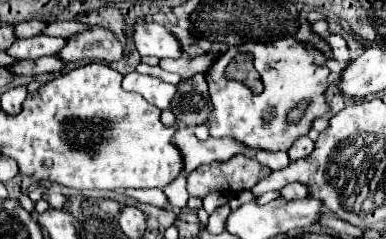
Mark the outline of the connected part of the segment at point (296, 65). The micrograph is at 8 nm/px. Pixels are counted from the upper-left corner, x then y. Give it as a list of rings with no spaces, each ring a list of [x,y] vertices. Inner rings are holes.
[[[293,37],[277,39],[273,43],[243,43],[229,47],[221,57],[215,59],[205,75],[213,105],[207,119],[211,137],[233,137],[251,149],[287,151],[299,137],[307,136],[317,117],[323,117],[329,111],[329,105],[325,101],[325,93],[329,87],[329,69],[325,61],[327,57],[321,51],[295,41]],[[243,51],[251,51],[255,57],[255,69],[259,71],[265,85],[263,93],[259,95],[251,93],[251,89],[245,87],[241,81],[229,81],[223,75],[233,55]],[[301,101],[309,101],[309,107],[303,111],[299,121],[289,123],[287,113],[295,109]]]

